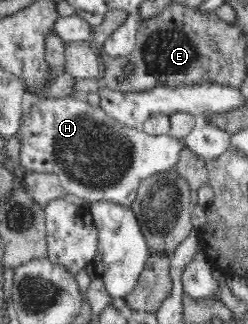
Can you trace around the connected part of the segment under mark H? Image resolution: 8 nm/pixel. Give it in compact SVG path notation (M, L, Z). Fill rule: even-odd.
M67 96L43 98L25 107L21 128L17 131L23 145L18 160L22 166L32 172L51 174L59 178L65 194L79 197L84 203L107 201L115 204L131 206L137 197L137 188L143 179L149 179L157 173L174 171L180 161L184 149L189 149L197 158L205 161L220 161L221 157L229 153L229 133L213 125L194 127L183 137L173 134L148 134L140 127L131 127L117 121L103 106L91 107L83 96Z

